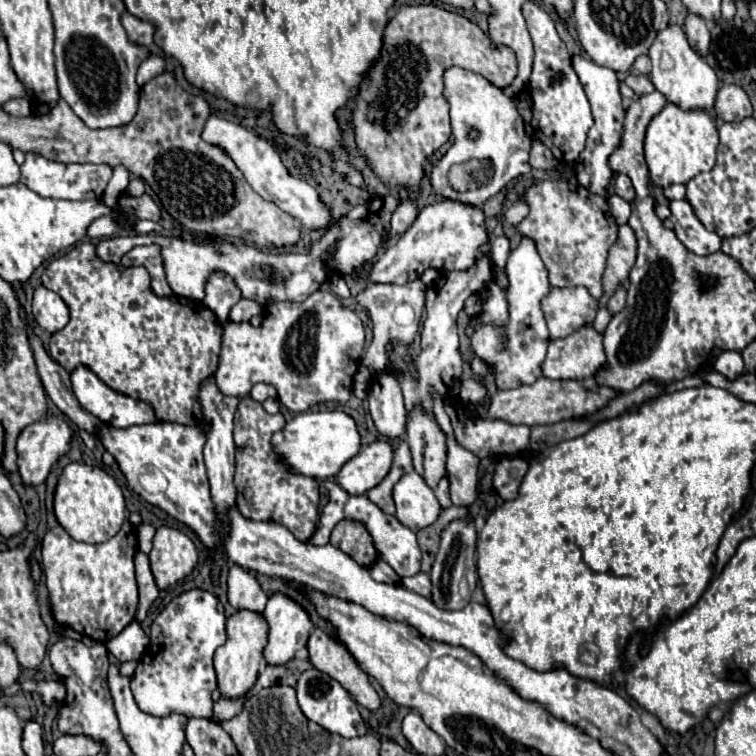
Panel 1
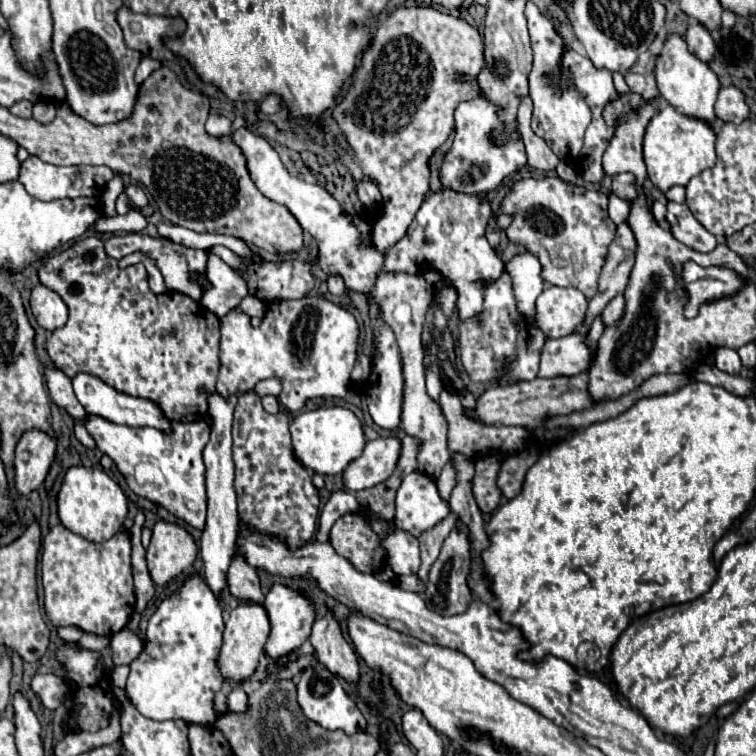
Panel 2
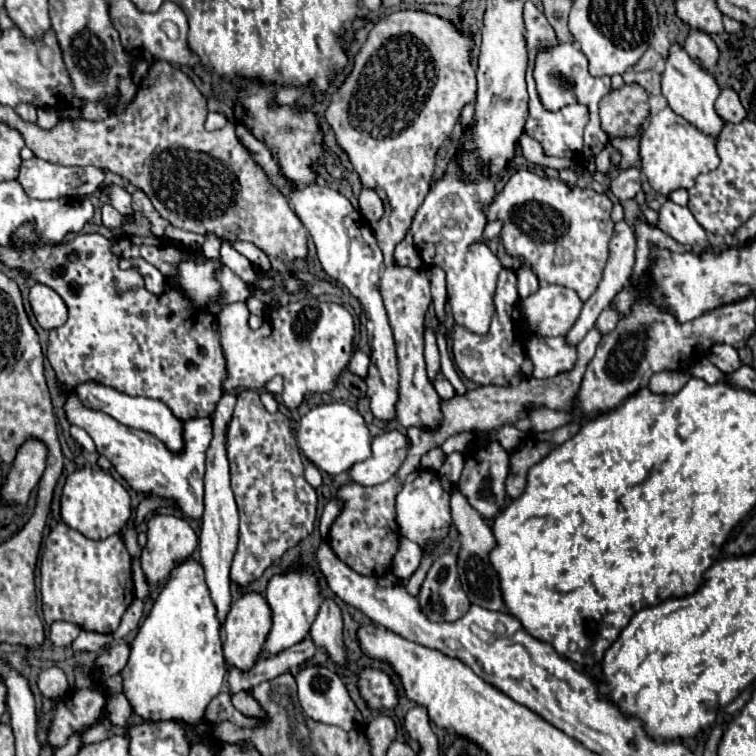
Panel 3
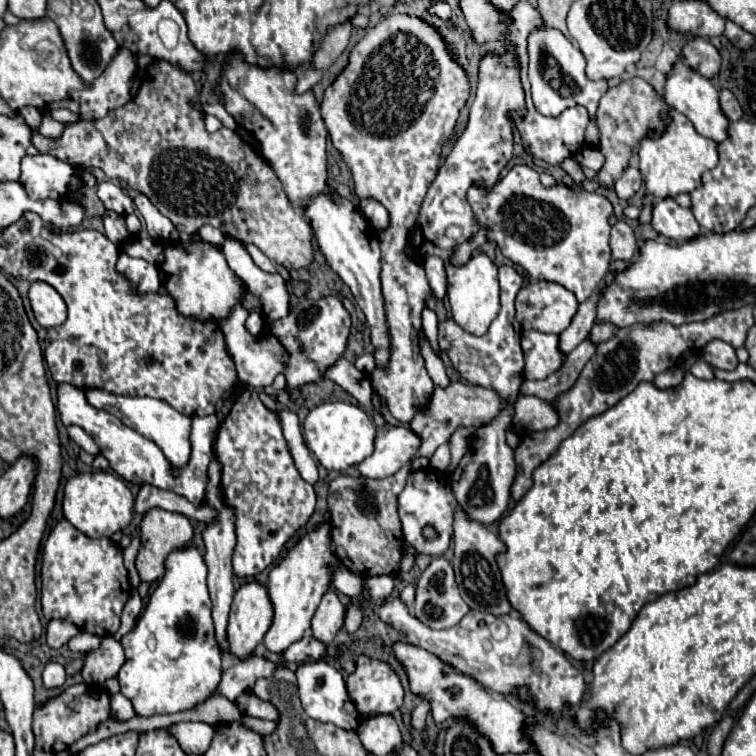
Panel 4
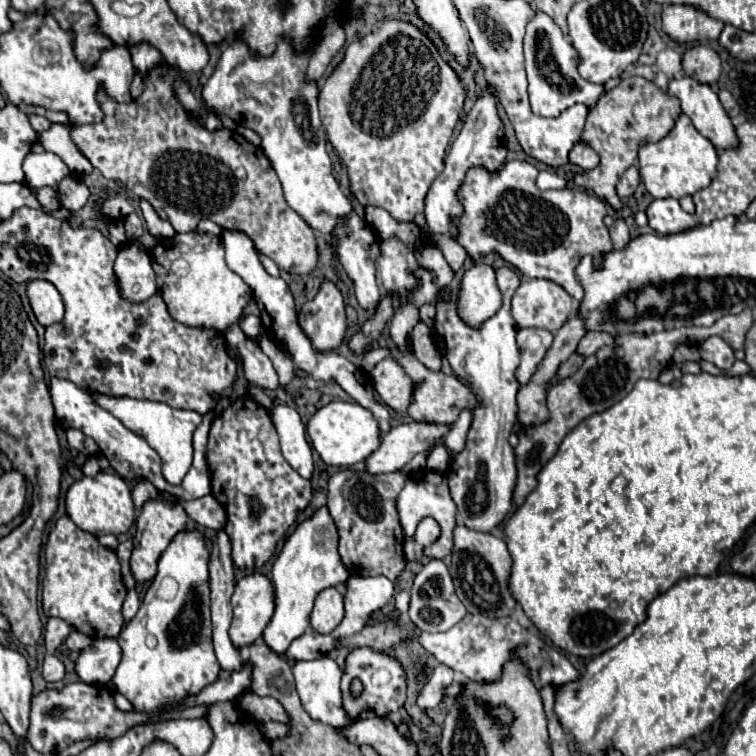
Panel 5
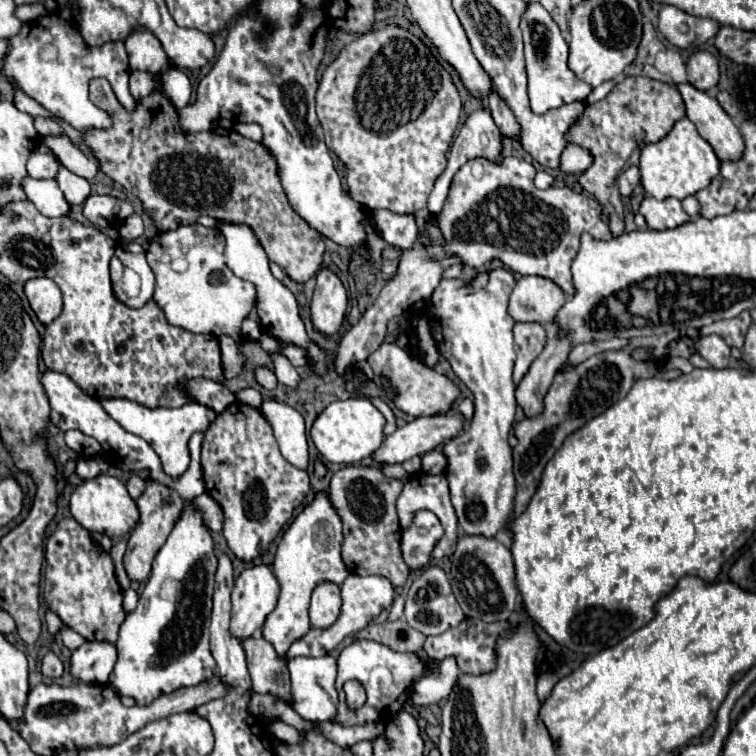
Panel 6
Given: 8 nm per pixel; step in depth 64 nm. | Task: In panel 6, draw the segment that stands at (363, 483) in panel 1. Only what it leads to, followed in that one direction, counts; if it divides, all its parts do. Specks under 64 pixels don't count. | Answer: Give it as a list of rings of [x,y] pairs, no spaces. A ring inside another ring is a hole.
[[[456,410],[442,414],[442,416],[424,416],[424,418],[414,418],[412,422],[396,428],[396,432],[392,432],[390,436],[384,438],[382,446],[374,452],[374,468],[382,468],[382,466],[392,466],[392,464],[402,464],[414,456],[422,456],[430,450],[434,450],[436,446],[442,446],[444,440],[452,440],[454,436],[458,436],[464,430],[464,422],[460,420],[460,414]]]

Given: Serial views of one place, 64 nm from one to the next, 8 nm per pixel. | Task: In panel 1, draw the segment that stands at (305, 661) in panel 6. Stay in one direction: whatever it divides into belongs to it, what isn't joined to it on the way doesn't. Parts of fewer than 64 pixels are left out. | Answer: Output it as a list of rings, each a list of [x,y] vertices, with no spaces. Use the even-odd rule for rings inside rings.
[[[310,668],[306,672],[300,674],[298,678],[298,684],[296,684],[296,692],[298,692],[298,704],[300,704],[300,710],[302,714],[310,720],[310,722],[316,722],[318,726],[326,728],[328,732],[334,732],[334,734],[340,734],[342,738],[354,738],[354,736],[362,736],[366,734],[366,724],[360,716],[360,710],[356,706],[356,702],[352,700],[352,696],[336,682],[332,680],[328,674],[316,670],[316,668]]]

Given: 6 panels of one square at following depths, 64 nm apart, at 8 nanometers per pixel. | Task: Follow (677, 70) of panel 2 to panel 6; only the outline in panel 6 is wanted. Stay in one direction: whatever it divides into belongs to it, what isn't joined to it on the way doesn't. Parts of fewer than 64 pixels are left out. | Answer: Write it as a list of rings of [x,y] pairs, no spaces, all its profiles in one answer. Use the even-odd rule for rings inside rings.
[[[690,82],[676,84],[676,90],[684,100],[686,116],[696,124],[700,136],[716,148],[716,156],[720,156],[720,160],[738,160],[744,152],[744,140],[718,100],[694,88]]]

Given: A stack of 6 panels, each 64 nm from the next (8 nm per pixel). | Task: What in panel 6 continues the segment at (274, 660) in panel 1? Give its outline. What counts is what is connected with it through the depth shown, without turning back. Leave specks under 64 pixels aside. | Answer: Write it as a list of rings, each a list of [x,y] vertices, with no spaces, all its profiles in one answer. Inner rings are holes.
[[[318,494],[314,502],[306,506],[304,512],[300,512],[298,518],[284,532],[272,564],[274,576],[278,578],[280,584],[280,596],[274,612],[268,616],[262,628],[264,638],[274,646],[274,650],[280,656],[288,652],[292,642],[296,642],[300,636],[304,636],[310,630],[308,608],[314,588],[322,582],[342,584],[346,580],[348,570],[340,558],[340,544],[342,544],[342,524],[326,494]]]

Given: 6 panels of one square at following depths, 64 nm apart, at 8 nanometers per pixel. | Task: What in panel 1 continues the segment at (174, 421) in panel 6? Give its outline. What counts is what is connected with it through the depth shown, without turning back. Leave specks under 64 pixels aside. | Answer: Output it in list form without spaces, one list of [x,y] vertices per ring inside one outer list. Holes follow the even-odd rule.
[[[76,366],[72,372],[70,372],[70,382],[72,382],[72,390],[80,402],[80,406],[84,410],[88,410],[90,414],[94,414],[96,418],[100,418],[102,422],[114,426],[114,428],[130,428],[134,424],[150,424],[150,422],[156,422],[154,420],[154,412],[148,404],[140,402],[140,400],[134,400],[130,396],[124,396],[124,394],[118,394],[114,390],[110,390],[90,368],[86,366]]]

